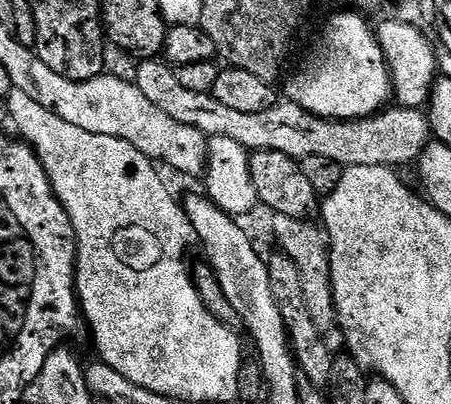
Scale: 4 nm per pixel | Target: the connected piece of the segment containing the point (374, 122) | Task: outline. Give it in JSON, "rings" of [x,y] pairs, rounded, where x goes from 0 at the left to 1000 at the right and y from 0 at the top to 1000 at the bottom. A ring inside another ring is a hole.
{"rings":[[[317,151],[306,163],[295,203],[313,220],[313,230],[322,230],[322,240],[330,240],[339,260],[348,260],[348,270],[357,270],[357,280],[370,280],[375,290],[384,290],[384,300],[401,300],[401,309],[428,309],[428,319],[455,337],[508,339],[508,349],[525,349],[525,359],[548,366],[550,376],[612,374],[665,399],[676,389],[721,389],[729,399],[747,399],[747,408],[765,418],[800,408],[894,418],[900,403],[918,406],[931,394],[940,369],[960,344],[956,297],[925,265],[876,260],[843,275],[838,285],[818,287],[816,295],[714,295],[667,270],[656,255],[612,250],[603,265],[588,270],[588,280],[532,280],[490,260],[490,250],[481,250],[472,233],[428,230],[406,218],[392,200],[386,173],[368,153]]]}

